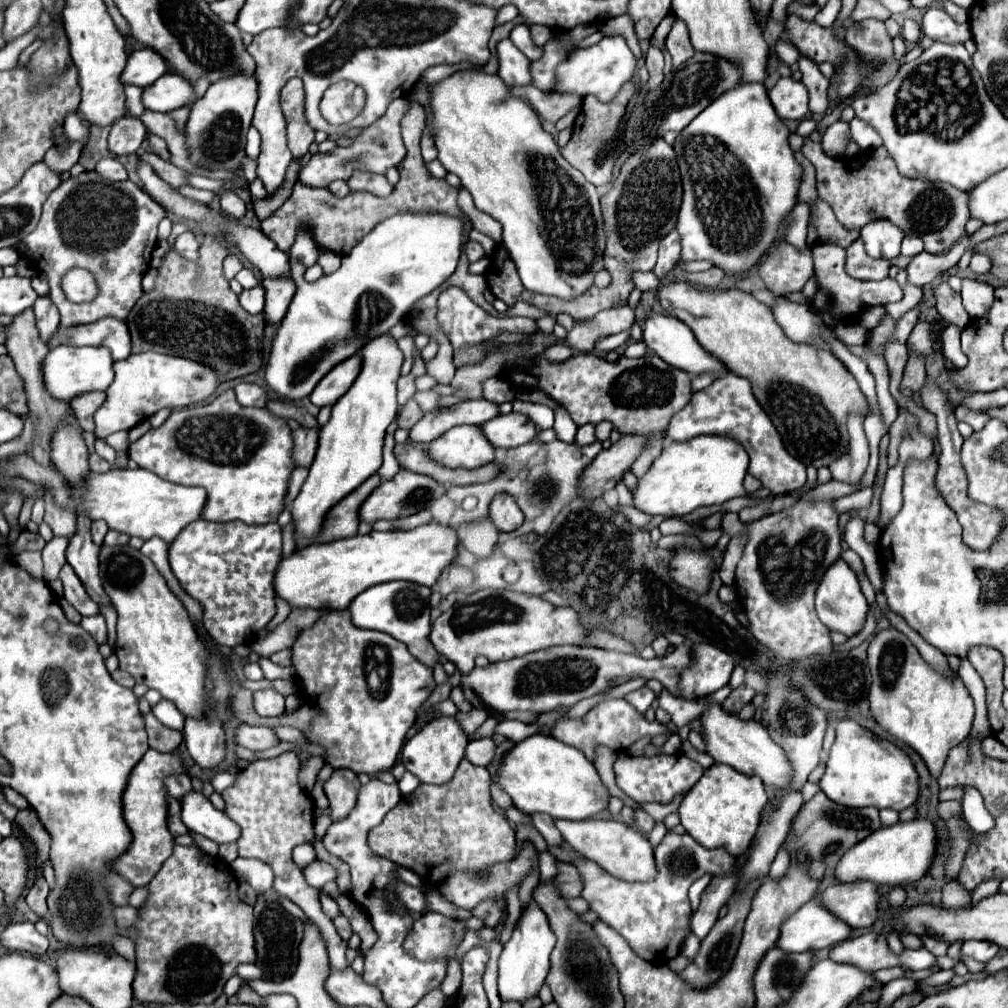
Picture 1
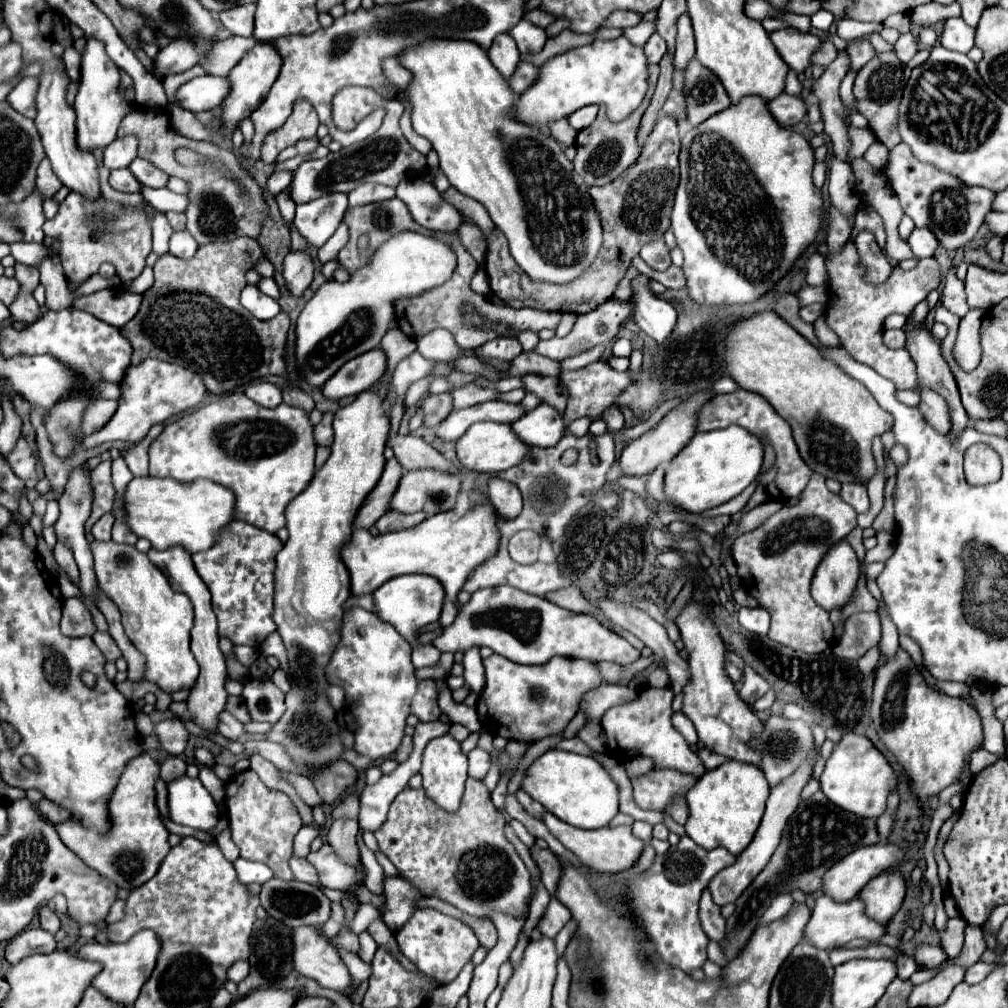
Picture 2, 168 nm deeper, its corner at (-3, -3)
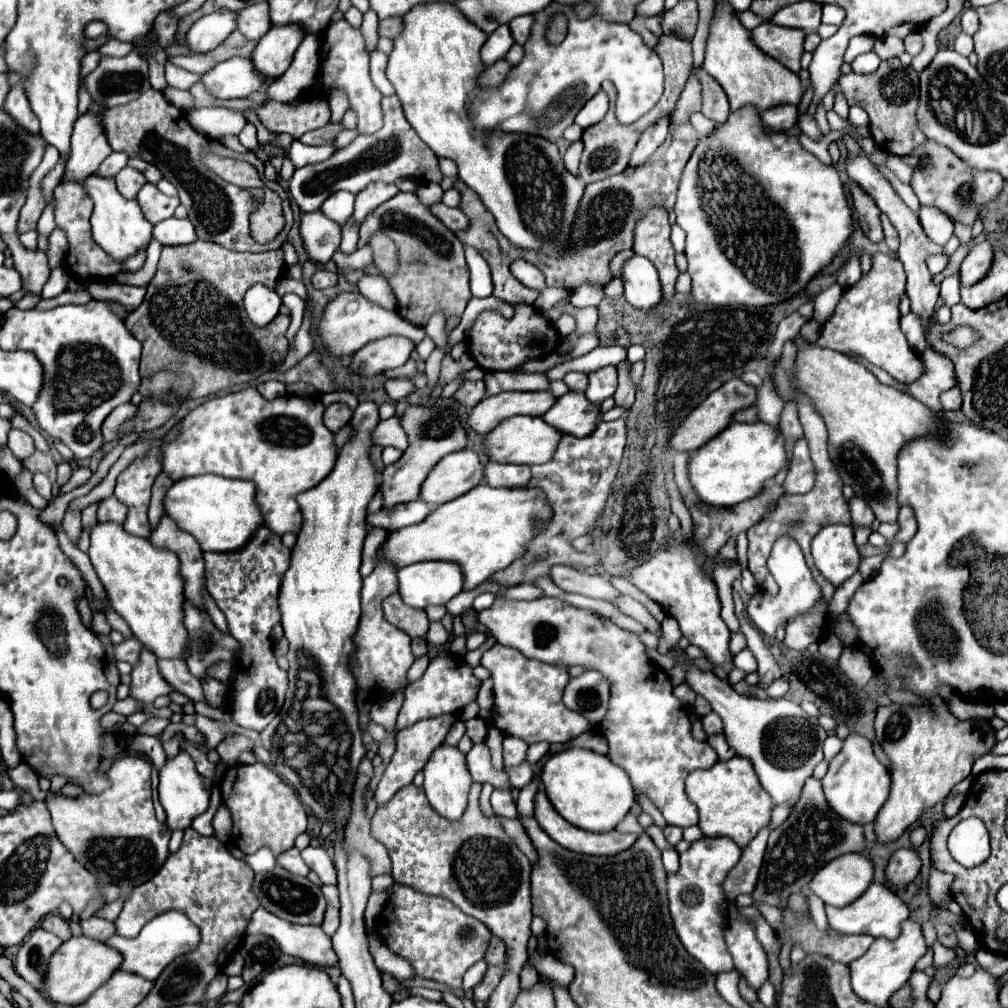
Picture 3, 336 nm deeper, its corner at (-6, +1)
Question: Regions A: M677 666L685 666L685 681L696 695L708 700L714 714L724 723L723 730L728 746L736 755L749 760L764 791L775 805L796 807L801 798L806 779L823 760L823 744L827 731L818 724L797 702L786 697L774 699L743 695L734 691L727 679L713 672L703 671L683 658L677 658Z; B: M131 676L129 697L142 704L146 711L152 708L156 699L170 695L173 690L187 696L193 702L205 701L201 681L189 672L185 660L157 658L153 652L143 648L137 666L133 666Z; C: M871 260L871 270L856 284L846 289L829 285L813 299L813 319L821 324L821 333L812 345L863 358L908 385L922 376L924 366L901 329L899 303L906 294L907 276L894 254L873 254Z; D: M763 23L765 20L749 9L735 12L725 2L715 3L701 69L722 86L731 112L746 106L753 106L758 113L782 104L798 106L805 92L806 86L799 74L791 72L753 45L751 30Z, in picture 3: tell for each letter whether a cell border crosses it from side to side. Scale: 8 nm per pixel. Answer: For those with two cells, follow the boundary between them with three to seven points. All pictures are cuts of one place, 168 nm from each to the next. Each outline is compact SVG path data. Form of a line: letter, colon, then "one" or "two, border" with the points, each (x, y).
A: one
B: two, border (157, 658), (156, 664), (159, 673), (173, 689)
C: two, border (844, 289), (839, 302), (833, 309), (832, 315), (821, 325)
D: two, border (735, 12), (735, 17), (750, 31)

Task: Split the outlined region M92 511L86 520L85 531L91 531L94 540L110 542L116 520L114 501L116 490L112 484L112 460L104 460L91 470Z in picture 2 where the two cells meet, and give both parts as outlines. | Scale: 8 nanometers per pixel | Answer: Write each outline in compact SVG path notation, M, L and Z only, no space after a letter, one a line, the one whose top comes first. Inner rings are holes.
M104 460L91 470L92 511L86 520L85 531L90 531L93 524L106 513L114 513L116 490L112 484L112 460Z
M106 513L97 520L91 527L91 535L94 540L101 542L110 542L112 540L112 526L114 526L116 518L114 513Z

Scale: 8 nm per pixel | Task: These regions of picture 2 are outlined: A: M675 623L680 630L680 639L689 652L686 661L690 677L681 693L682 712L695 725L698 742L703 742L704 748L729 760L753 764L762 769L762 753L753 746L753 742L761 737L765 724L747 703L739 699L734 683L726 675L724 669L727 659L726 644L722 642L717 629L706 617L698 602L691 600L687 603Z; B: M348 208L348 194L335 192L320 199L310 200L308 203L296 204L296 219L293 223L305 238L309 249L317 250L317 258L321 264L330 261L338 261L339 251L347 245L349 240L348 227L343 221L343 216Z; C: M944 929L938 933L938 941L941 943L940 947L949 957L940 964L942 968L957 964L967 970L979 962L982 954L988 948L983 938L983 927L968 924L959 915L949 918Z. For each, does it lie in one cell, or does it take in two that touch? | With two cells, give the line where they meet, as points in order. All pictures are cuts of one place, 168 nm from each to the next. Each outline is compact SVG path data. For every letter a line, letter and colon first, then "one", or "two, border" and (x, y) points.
A: one
B: two, border (342, 223), (329, 237), (317, 250)
C: two, border (968, 924), (963, 931), (963, 943), (959, 954), (948, 958)

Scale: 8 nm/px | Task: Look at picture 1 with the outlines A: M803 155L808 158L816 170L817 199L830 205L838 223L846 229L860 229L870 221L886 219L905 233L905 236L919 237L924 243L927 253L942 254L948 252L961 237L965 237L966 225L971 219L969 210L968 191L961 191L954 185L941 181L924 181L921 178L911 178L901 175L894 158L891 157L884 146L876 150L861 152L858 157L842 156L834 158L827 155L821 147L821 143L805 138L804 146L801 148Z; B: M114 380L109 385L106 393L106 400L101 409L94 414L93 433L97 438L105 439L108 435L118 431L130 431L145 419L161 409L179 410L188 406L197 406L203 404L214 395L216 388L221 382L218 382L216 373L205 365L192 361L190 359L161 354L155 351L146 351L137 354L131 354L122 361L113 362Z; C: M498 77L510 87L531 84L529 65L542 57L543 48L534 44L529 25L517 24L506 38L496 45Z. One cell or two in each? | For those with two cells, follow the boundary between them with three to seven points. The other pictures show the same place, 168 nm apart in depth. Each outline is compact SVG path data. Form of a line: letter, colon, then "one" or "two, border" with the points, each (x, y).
A: one
B: one
C: two, border (509, 38), (519, 50), (530, 61)

